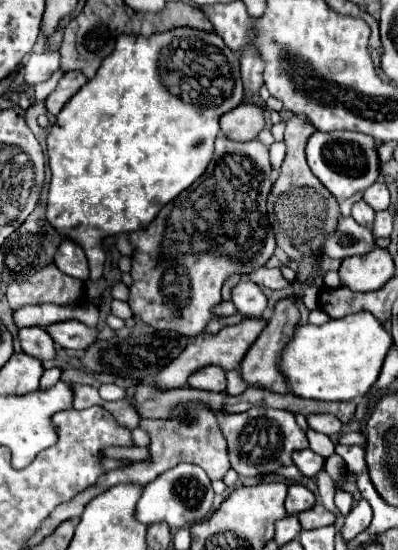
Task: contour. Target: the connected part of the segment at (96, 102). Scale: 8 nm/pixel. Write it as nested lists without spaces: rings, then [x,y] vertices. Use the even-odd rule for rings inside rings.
[[[172,29],[170,33],[156,33],[154,37],[146,39],[146,37],[120,37],[116,41],[116,49],[114,53],[110,53],[110,57],[106,57],[98,69],[98,73],[94,75],[94,79],[90,79],[64,107],[62,111],[56,115],[56,127],[50,127],[48,133],[48,165],[52,171],[52,179],[50,179],[50,187],[48,187],[48,205],[46,205],[46,219],[48,223],[64,237],[76,241],[88,257],[88,265],[90,265],[90,279],[96,281],[103,276],[104,261],[106,255],[104,251],[92,251],[92,249],[100,249],[102,241],[110,235],[118,235],[118,233],[130,233],[130,231],[138,231],[150,225],[150,221],[158,215],[158,211],[172,201],[180,191],[184,191],[186,187],[190,187],[208,167],[212,153],[214,153],[214,139],[220,131],[220,117],[238,107],[242,103],[242,77],[240,77],[240,59],[238,55],[226,47],[226,43],[222,41],[220,35],[216,33],[202,33],[196,29]]]

